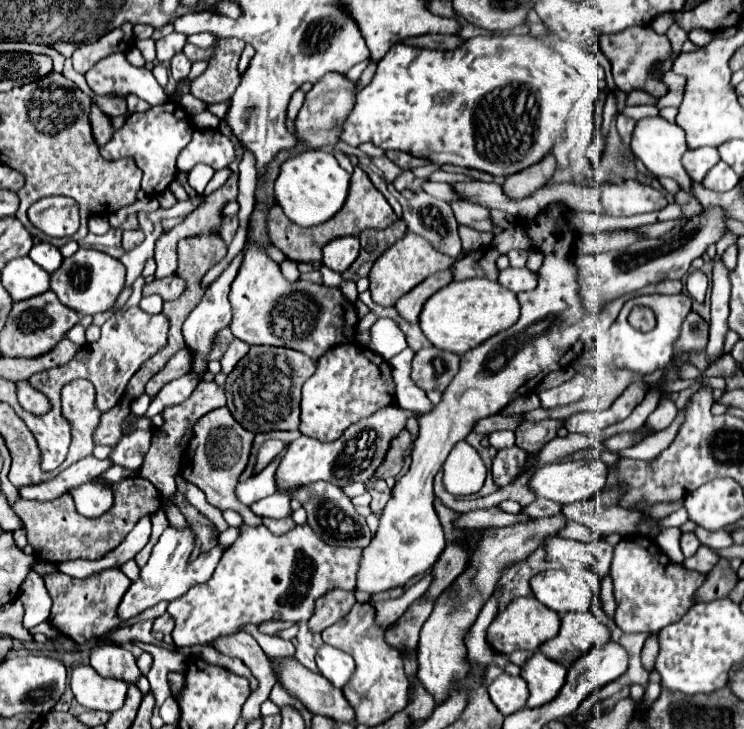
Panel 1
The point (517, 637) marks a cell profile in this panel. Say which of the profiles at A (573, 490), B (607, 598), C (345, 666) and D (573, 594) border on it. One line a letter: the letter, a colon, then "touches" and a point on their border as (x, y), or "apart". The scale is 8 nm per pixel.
A: apart
B: apart
C: apart
D: touches (546, 605)

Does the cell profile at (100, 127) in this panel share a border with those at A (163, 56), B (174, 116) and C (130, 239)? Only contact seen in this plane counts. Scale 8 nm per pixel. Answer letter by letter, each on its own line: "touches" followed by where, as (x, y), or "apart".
A: apart
B: touches (109, 140)
C: apart

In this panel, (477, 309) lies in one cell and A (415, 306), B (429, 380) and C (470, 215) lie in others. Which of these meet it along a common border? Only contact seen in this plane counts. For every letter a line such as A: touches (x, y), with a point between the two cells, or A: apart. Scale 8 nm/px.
A: touches (430, 297)
B: touches (445, 350)
C: apart

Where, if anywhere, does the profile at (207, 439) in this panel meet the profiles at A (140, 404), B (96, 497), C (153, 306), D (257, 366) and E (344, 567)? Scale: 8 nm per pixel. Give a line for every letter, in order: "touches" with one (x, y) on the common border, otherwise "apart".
A: apart
B: apart
C: apart
D: touches (238, 421)
E: touches (251, 526)

